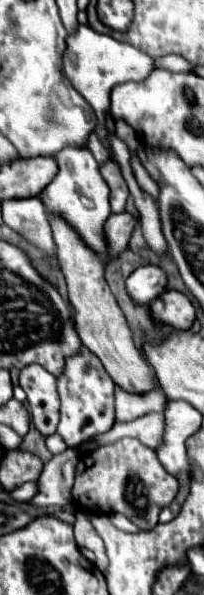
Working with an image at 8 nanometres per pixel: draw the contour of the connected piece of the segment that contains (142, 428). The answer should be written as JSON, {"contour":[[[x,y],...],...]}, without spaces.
{"contour":[[[147,413],[145,417],[139,417],[137,421],[131,423],[115,423],[107,433],[95,437],[99,441],[99,445],[117,441],[119,437],[132,437],[143,441],[143,445],[147,445],[149,449],[157,451],[159,447],[159,439],[163,433],[163,415],[161,413]]]}

